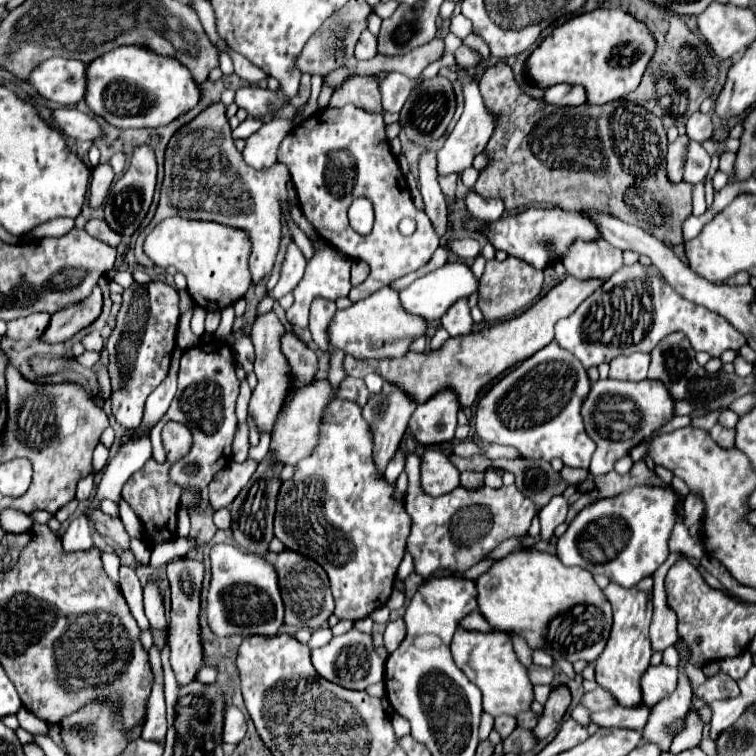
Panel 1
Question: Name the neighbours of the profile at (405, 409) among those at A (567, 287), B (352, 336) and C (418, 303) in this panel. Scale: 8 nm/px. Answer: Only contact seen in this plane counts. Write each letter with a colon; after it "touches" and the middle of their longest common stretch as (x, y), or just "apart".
A: touches (401, 392)
B: apart
C: apart

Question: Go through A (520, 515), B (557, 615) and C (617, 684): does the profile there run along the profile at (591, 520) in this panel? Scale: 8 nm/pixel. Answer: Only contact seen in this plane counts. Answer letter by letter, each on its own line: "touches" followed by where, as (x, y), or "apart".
A: apart
B: touches (574, 565)
C: touches (629, 586)

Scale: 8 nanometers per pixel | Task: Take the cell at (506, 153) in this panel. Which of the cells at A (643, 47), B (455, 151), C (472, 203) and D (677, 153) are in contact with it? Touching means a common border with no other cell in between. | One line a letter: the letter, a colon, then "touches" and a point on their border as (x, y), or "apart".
A: touches (607, 102)
B: touches (488, 110)
C: touches (499, 201)
D: touches (665, 173)

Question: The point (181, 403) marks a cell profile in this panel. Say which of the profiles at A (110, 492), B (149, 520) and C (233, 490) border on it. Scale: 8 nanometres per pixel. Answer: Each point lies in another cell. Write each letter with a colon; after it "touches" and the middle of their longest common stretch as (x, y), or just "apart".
A: touches (151, 446)
B: touches (172, 479)
C: touches (215, 474)

